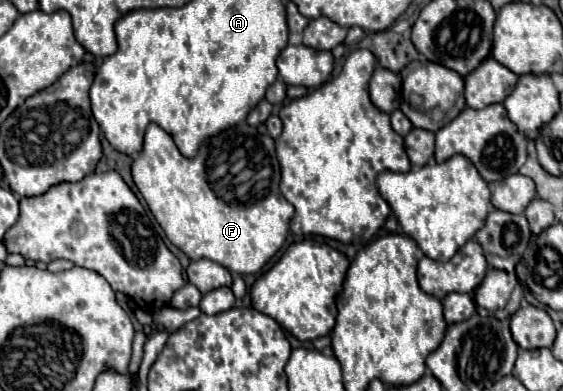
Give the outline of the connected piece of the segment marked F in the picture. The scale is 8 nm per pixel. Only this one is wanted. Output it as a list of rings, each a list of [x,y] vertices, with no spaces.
[[[247,121],[207,139],[201,145],[197,157],[191,159],[179,153],[169,133],[151,123],[145,133],[143,151],[133,161],[131,171],[139,193],[165,231],[167,239],[191,261],[211,259],[231,273],[249,275],[261,271],[285,243],[289,221],[295,215],[295,209],[279,191],[281,165],[275,155],[275,141],[269,135],[259,135],[259,131],[247,125]]]

